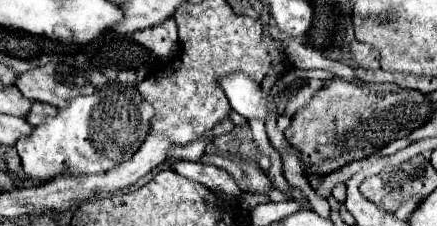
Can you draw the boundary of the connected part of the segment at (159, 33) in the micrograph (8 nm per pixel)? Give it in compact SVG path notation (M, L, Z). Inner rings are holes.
M174 17L154 25L154 27L148 27L148 29L142 29L142 31L136 31L134 35L134 41L144 45L146 49L150 49L152 53L156 53L158 57L168 57L172 47L176 45L178 41L178 35L176 35L176 23L174 23Z

